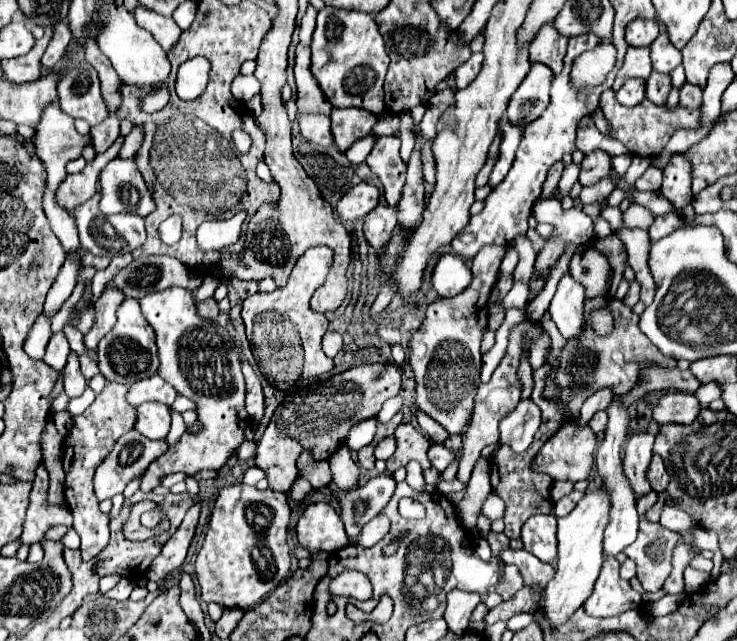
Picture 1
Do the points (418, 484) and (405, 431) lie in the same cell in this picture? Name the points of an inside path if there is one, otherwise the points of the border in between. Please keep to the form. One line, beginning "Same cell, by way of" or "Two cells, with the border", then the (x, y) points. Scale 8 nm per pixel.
Two cells, with the border (406, 467), (411, 460), (416, 460), (418, 463), (420, 463), (422, 469), (424, 470)

